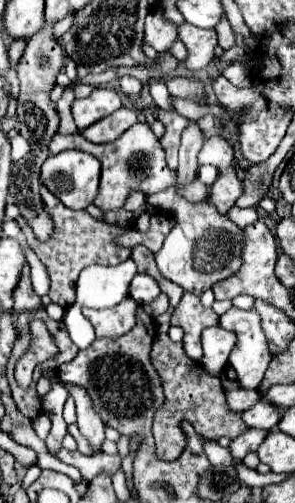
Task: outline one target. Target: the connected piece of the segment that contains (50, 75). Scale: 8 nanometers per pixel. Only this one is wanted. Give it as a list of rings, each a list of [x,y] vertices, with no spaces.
[[[44,23],[44,27],[30,39],[18,67],[18,79],[20,79],[20,95],[18,95],[18,119],[20,119],[20,135],[28,141],[38,143],[40,147],[46,147],[52,135],[58,129],[58,115],[54,111],[52,101],[48,99],[52,87],[56,85],[56,75],[64,65],[64,51],[58,41],[52,37],[52,23]]]

